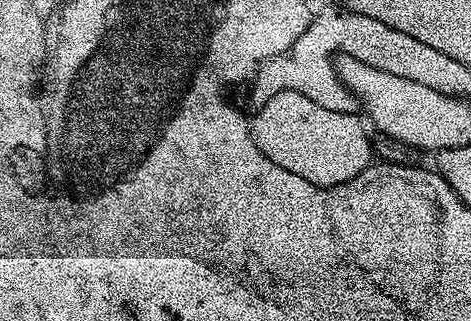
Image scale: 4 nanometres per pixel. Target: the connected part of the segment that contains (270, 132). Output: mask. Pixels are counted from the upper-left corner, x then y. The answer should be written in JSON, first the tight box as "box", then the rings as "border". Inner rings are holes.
{"box":[255,85,367,183],"border":[[[292,85],[268,92],[269,100],[255,110],[255,137],[265,155],[277,161],[281,167],[291,169],[315,183],[343,183],[345,177],[355,177],[363,170],[367,161],[365,155],[366,120],[360,110],[349,113],[349,123],[353,123],[353,131],[345,131],[345,119],[341,119],[341,127],[325,127],[321,119],[325,119],[324,102],[316,103],[309,95],[296,91]]]}

